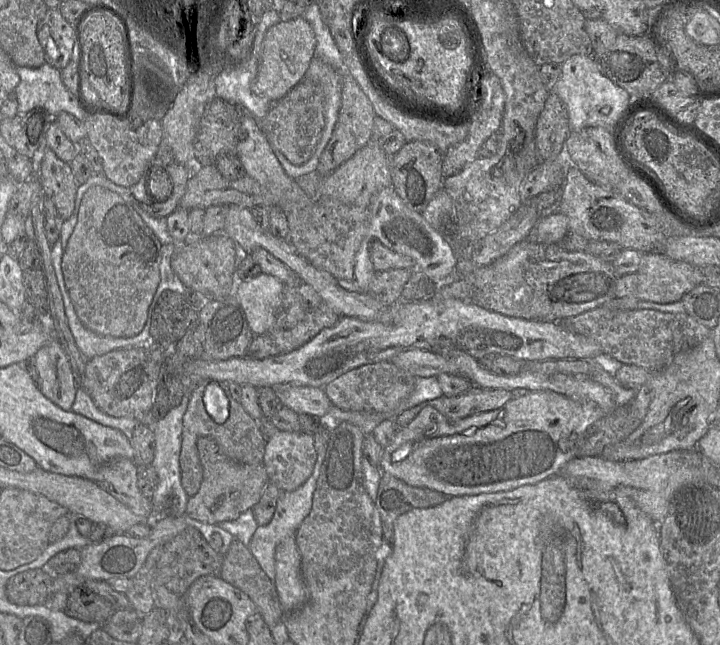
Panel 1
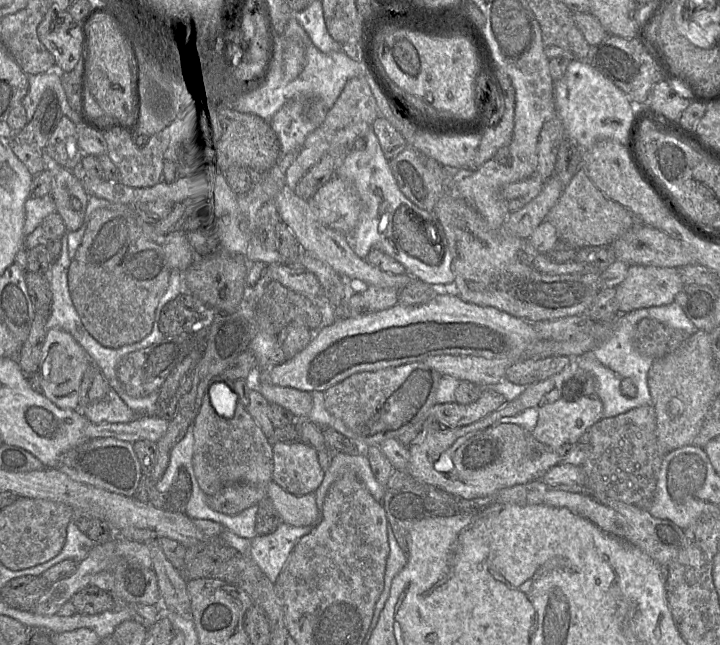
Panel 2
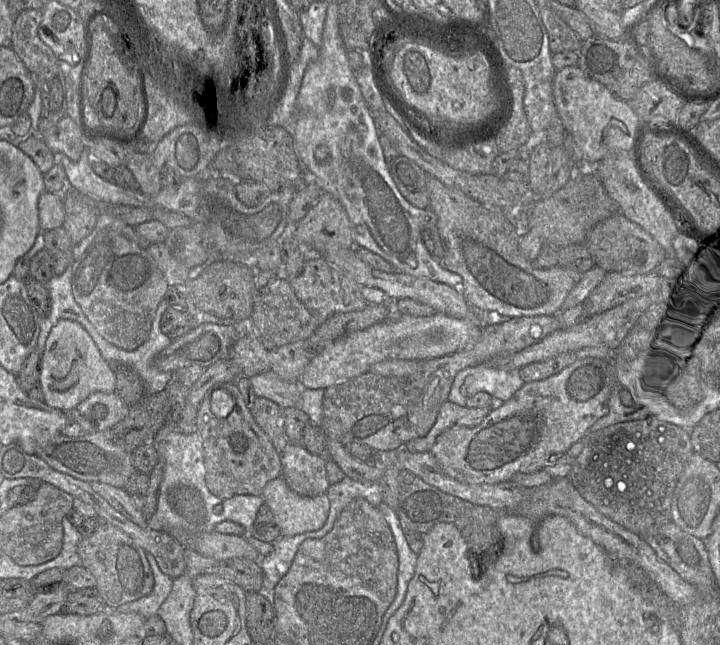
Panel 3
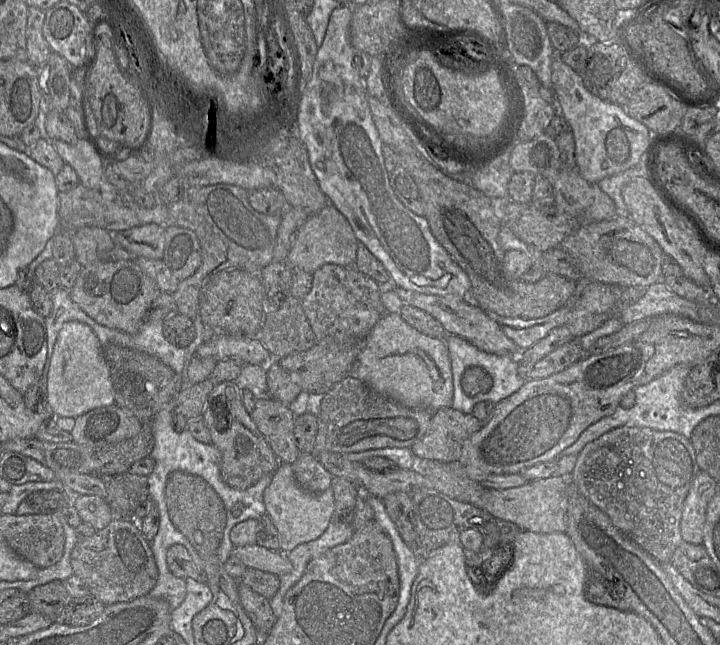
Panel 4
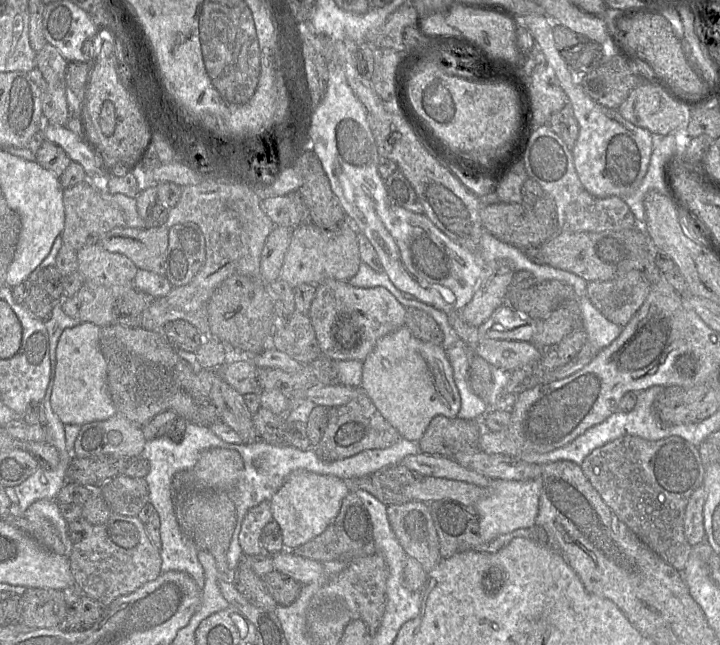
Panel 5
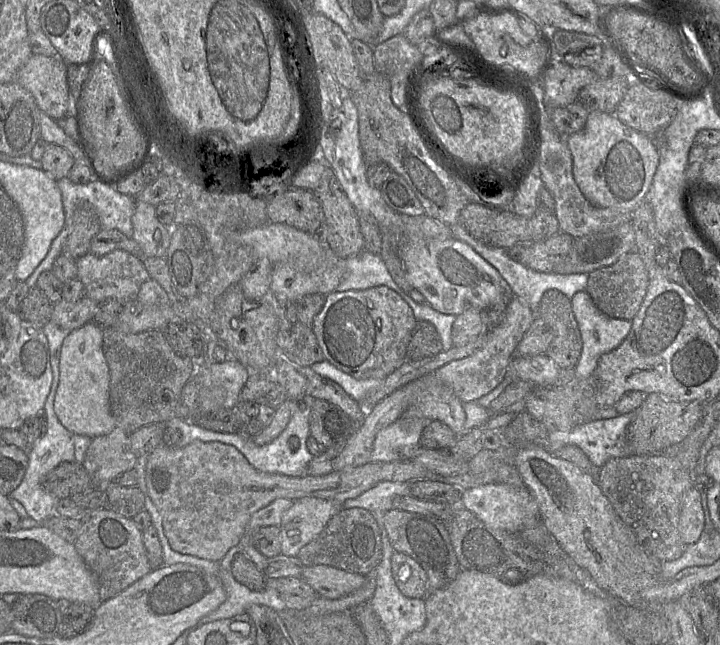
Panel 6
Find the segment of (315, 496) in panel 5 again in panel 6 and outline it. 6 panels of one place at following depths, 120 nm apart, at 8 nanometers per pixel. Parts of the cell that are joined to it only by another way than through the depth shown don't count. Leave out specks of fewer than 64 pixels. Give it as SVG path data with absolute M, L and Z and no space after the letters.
M303 497L293 501L281 518L281 554L295 557L340 510L330 499Z

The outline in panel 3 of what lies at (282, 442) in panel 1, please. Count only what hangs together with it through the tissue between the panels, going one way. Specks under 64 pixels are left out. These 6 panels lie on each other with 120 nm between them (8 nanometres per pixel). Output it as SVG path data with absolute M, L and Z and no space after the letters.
M289 443L280 454L280 460L281 477L293 492L301 497L326 494L330 483L325 459L310 453L301 445Z

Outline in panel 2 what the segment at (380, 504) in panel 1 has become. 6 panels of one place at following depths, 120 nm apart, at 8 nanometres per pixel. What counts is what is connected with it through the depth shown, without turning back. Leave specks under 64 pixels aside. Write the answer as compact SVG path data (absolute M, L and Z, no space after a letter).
M394 469L384 489L381 504L385 510L388 524L400 548L407 554L409 550L409 533L419 521L431 517L450 517L457 514L480 510L492 502L492 497L465 499L449 493L433 485L426 484L413 478L407 471Z

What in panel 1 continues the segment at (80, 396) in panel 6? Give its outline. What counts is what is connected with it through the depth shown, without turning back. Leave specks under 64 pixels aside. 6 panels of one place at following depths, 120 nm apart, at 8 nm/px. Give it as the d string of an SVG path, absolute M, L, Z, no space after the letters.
M51 339L42 346L33 363L40 375L40 391L61 409L70 411L77 392L76 380L66 351L60 341Z

